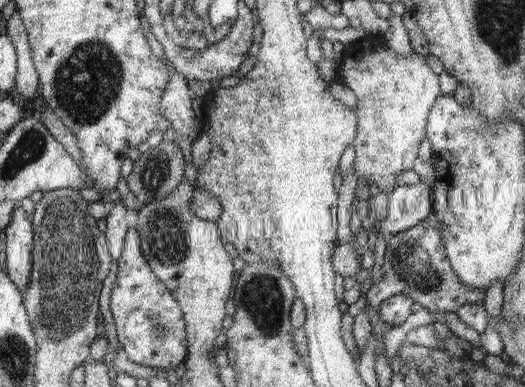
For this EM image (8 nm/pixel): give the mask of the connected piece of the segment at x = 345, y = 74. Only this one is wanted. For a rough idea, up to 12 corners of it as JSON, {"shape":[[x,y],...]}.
{"shape":[[344,50],[358,98],[353,168],[381,193],[413,170],[437,75],[413,56]]}

